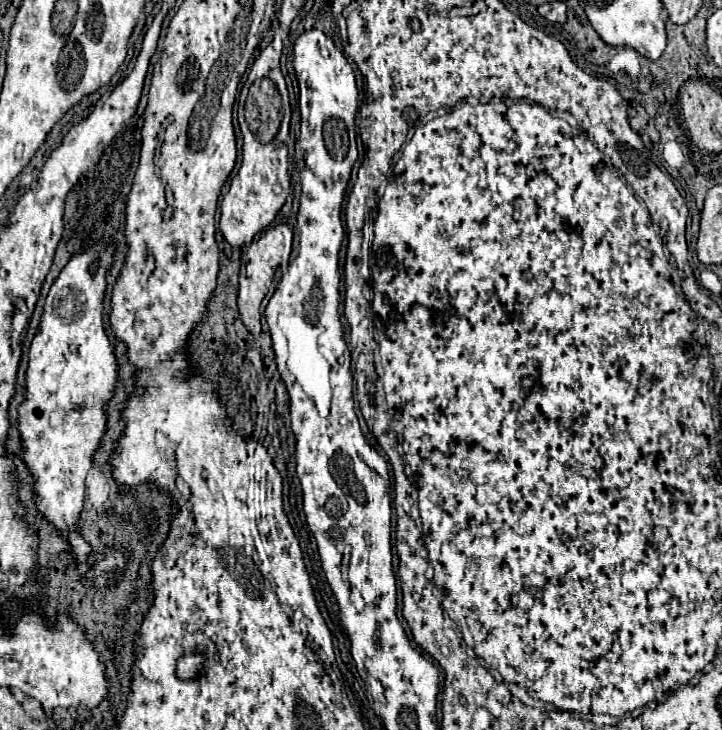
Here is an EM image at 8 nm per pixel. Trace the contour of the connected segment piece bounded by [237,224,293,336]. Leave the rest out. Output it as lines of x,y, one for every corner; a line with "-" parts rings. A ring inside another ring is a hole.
285,224
271,226
265,232
257,236
257,240
249,246
249,250
241,256
241,274
239,274
239,296
237,296
237,306
241,314
241,322
251,334
261,332
261,302
269,288
273,286
273,276
279,269
282,272
288,271
290,254
292,251
293,231
-
278,268
278,269
277,269
-
276,270
276,271
275,271

